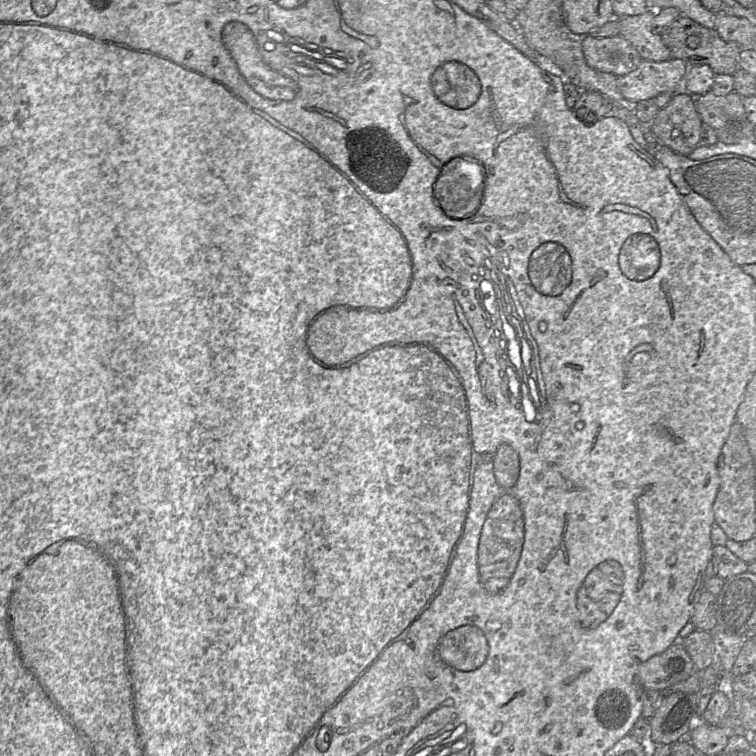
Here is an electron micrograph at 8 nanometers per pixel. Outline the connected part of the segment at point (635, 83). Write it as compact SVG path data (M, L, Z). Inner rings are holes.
M675 58L661 62L642 60L635 70L617 77L624 104L634 105L663 92L675 93L683 89L689 67L683 60Z

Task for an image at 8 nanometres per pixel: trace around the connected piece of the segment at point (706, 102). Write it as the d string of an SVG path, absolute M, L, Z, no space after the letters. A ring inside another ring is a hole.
M710 90L695 97L695 105L702 122L715 130L720 142L736 144L753 138L755 126L746 116L743 97L735 91L720 96Z

